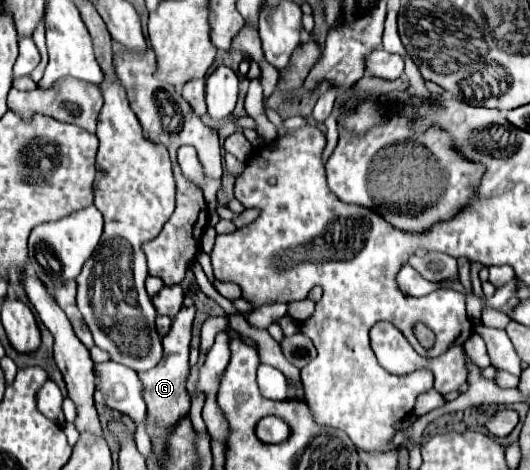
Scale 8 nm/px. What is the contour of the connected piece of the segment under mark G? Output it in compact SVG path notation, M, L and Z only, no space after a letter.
M195 306L181 308L175 316L169 334L163 338L163 358L161 362L147 372L139 372L139 380L143 384L143 400L149 410L147 418L147 432L149 436L169 434L171 426L189 412L189 396L185 390L185 382L189 376L189 342L191 342L191 324L195 318Z

